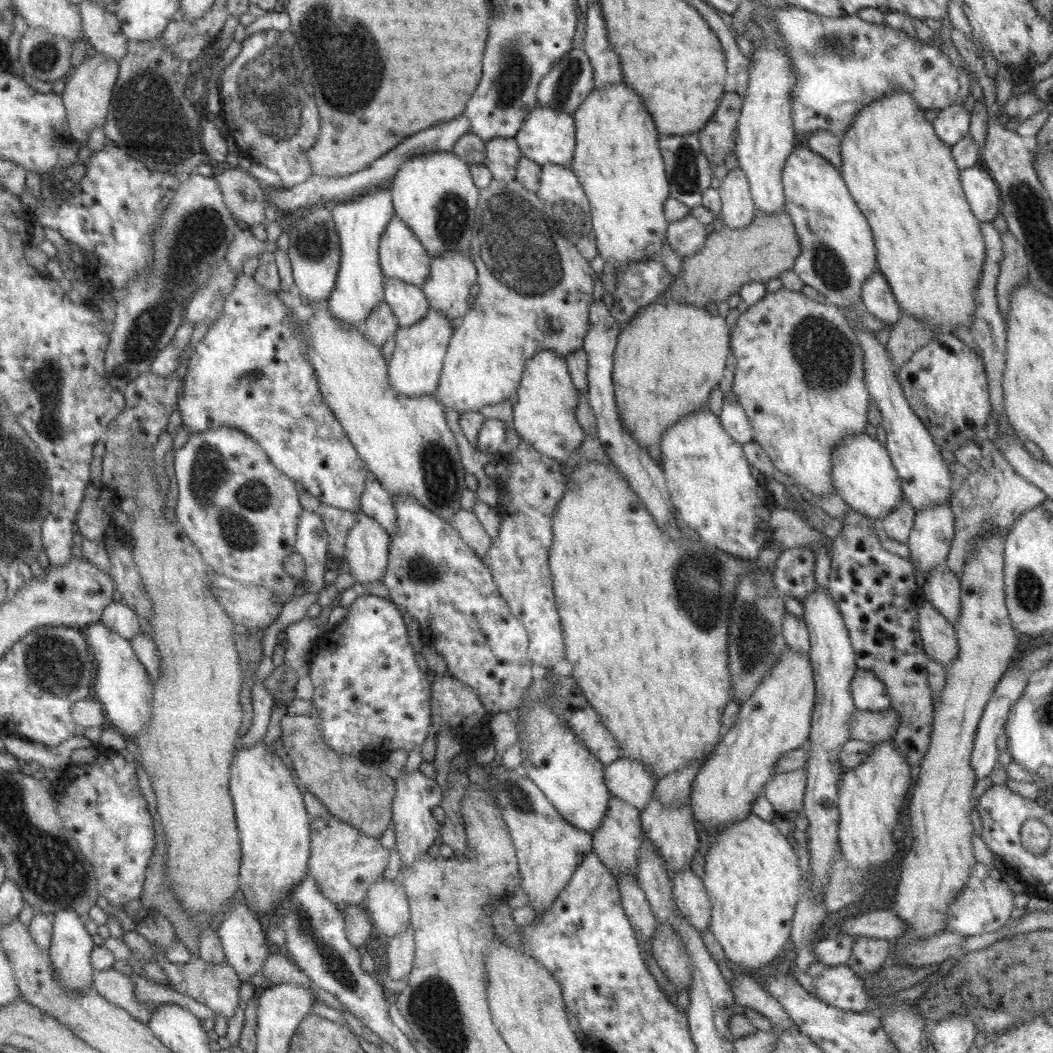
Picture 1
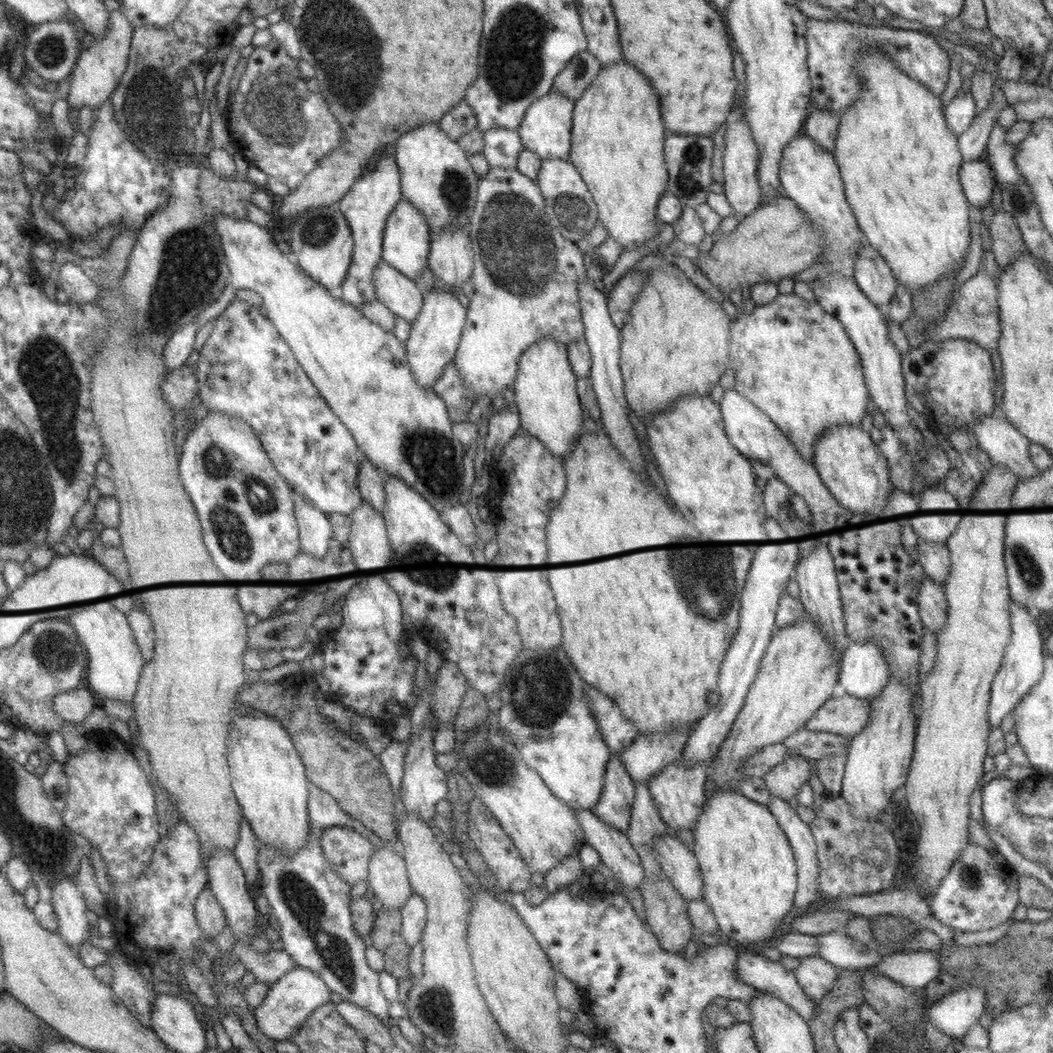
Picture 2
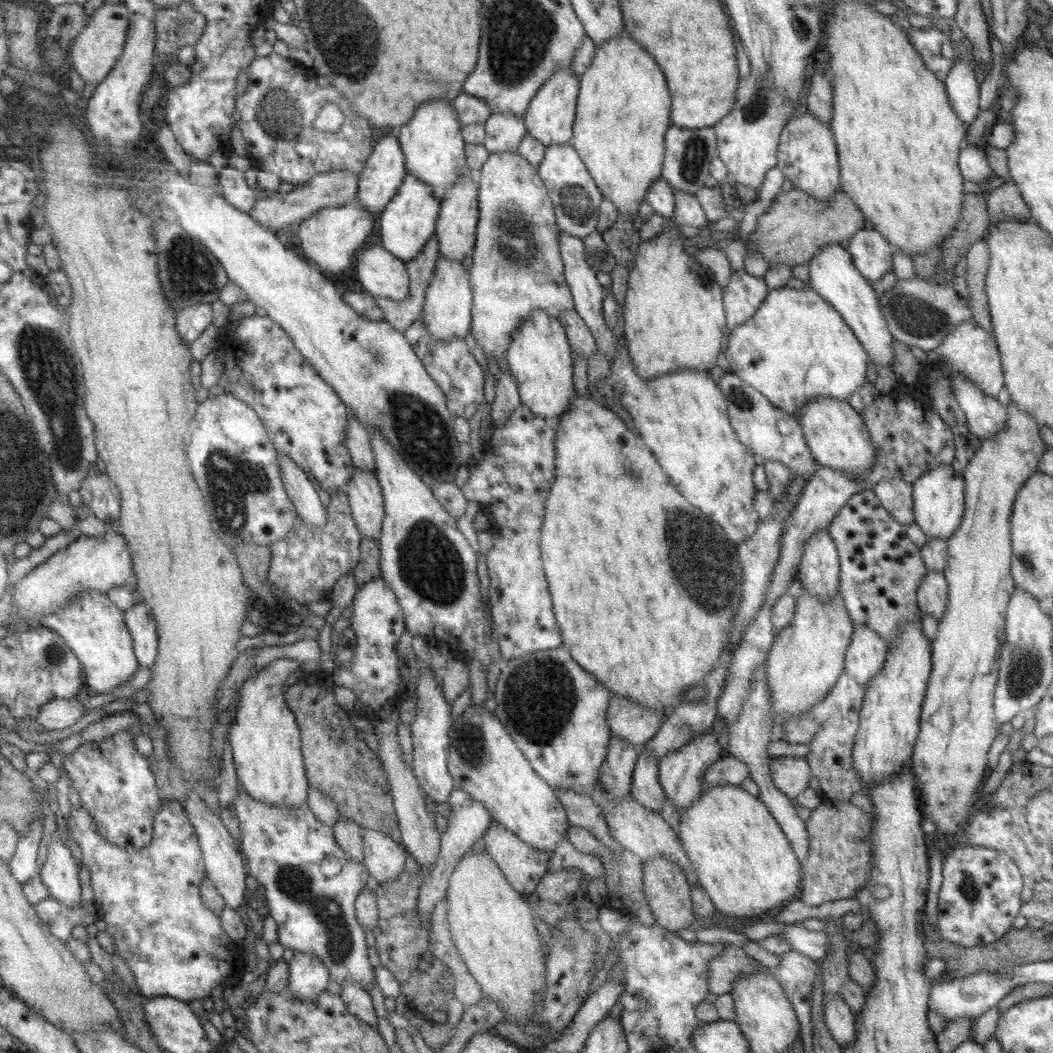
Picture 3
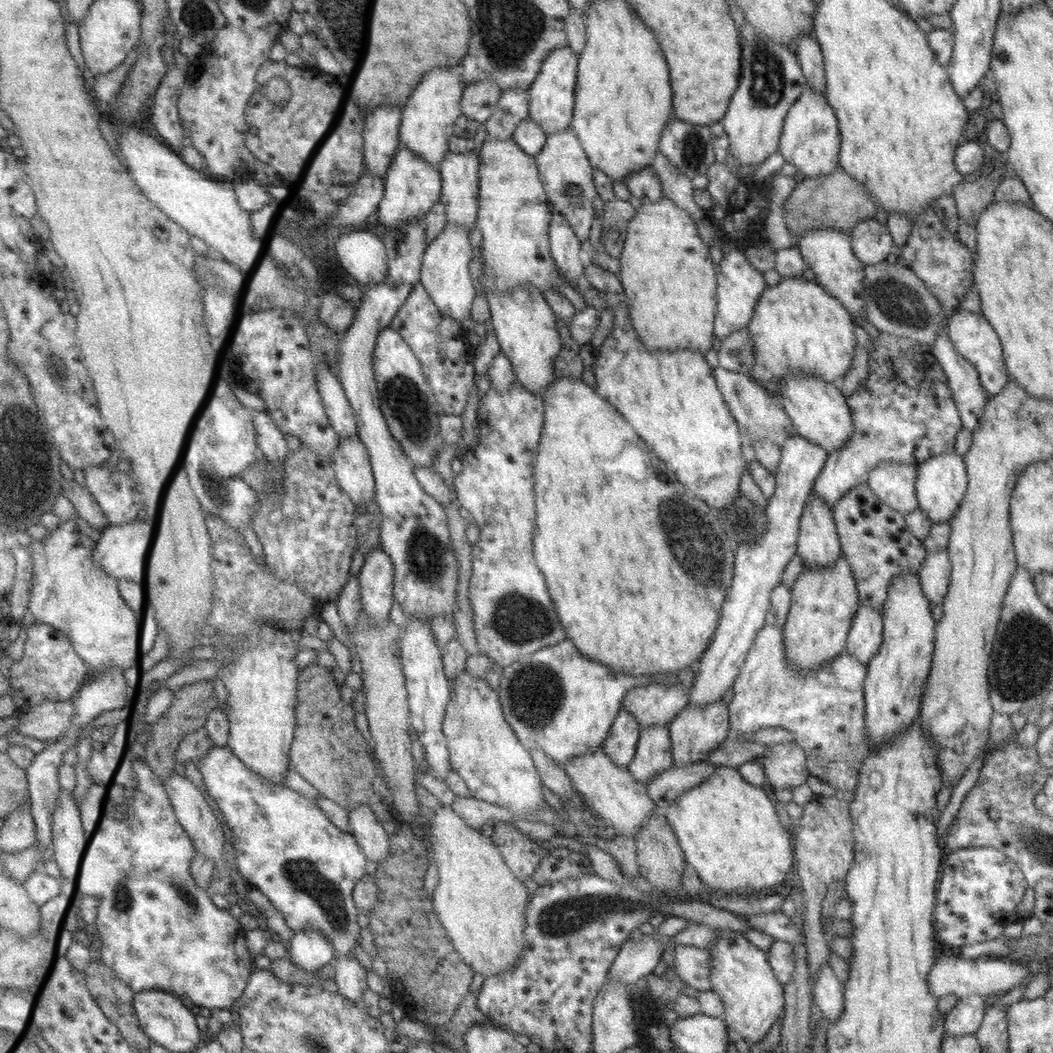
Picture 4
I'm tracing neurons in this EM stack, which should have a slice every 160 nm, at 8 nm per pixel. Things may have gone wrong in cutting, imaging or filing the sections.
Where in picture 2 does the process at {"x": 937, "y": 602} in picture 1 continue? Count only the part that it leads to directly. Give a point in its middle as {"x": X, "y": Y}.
{"x": 934, "y": 557}

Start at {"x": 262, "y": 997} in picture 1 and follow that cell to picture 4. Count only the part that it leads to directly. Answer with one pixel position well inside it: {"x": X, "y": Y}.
{"x": 308, "y": 949}

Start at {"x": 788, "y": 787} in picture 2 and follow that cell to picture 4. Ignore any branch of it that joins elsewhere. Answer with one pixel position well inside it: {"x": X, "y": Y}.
{"x": 786, "y": 767}

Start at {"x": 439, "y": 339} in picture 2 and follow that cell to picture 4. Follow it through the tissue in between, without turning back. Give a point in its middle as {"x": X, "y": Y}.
{"x": 445, "y": 275}

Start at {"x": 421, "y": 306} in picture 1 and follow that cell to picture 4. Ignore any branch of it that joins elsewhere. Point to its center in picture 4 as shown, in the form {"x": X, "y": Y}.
{"x": 362, "y": 254}

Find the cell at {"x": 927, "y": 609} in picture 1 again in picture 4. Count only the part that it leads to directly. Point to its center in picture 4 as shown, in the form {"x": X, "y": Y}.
{"x": 935, "y": 574}

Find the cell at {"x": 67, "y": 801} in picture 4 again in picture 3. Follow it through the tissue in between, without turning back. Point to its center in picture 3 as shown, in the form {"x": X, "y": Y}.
{"x": 62, "y": 874}

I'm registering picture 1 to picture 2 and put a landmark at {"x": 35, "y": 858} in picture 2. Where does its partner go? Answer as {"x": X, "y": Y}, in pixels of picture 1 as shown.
{"x": 36, "y": 863}

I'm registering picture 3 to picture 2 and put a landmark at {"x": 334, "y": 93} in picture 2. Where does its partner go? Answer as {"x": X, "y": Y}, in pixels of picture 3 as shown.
{"x": 334, "y": 92}

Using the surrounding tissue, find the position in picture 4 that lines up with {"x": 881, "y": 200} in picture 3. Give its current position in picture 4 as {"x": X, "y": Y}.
{"x": 880, "y": 200}

